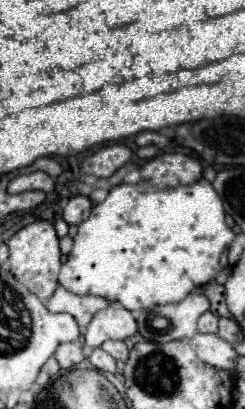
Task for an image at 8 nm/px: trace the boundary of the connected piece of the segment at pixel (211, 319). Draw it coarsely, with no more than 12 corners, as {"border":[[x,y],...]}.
{"border":[[206,312],[198,320],[198,332],[218,332],[218,318]]}

